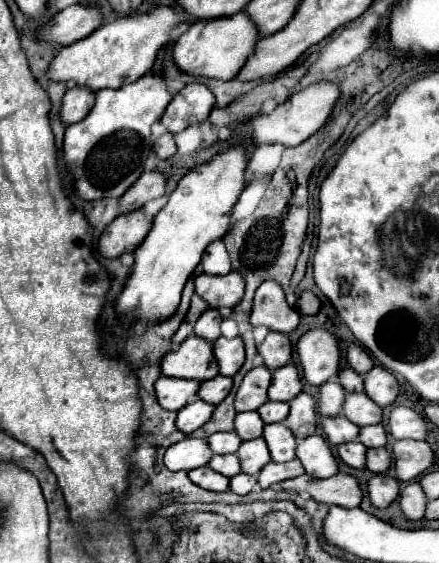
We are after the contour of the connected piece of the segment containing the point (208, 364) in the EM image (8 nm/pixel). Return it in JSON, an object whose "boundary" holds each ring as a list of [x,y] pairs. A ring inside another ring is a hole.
{"boundary":[[[195,334],[189,336],[179,350],[165,354],[161,370],[165,376],[171,378],[193,378],[193,380],[211,380],[219,374],[211,342]]]}

